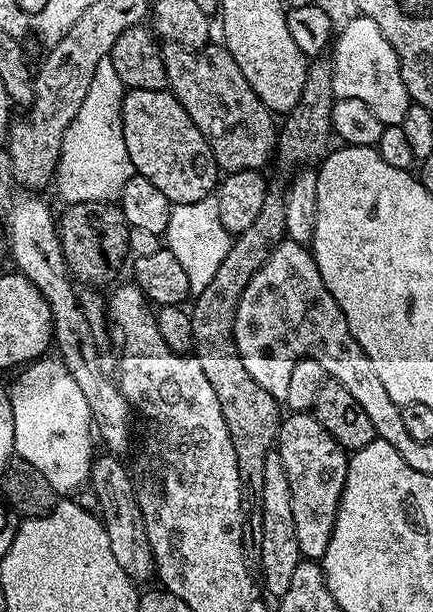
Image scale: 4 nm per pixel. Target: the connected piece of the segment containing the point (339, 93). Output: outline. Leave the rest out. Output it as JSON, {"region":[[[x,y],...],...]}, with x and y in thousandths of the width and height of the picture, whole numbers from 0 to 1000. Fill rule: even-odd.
{"region":[[[822,26],[797,44],[785,44],[764,75],[769,95],[769,150],[778,160],[838,163],[889,206],[921,206],[940,190],[949,162],[931,137],[926,106],[912,78],[875,52],[875,39],[841,26]]]}

